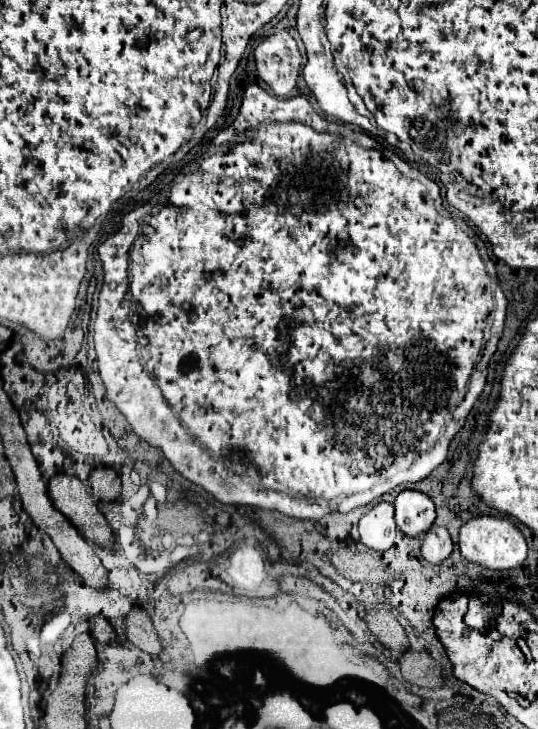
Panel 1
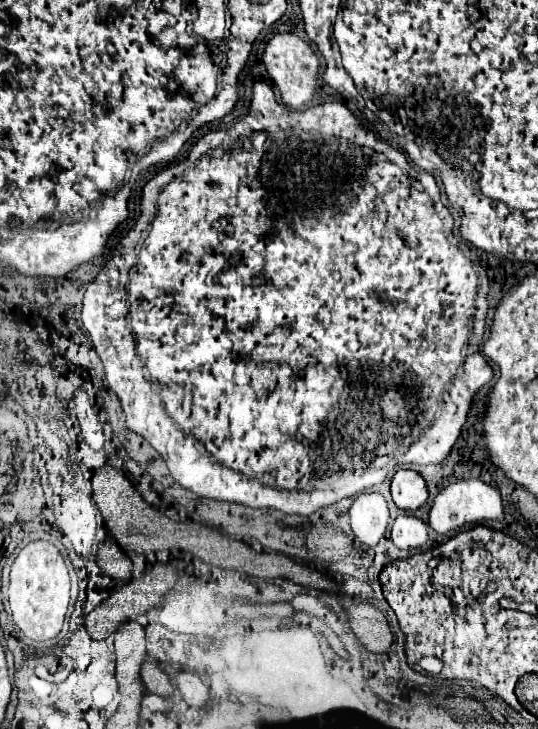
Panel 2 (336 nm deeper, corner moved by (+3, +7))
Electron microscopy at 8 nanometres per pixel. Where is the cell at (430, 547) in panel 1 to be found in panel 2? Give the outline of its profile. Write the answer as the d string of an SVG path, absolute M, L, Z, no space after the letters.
M402 514L394 520L392 524L392 542L402 548L402 550L414 550L424 546L428 540L428 526L412 516L412 514Z

